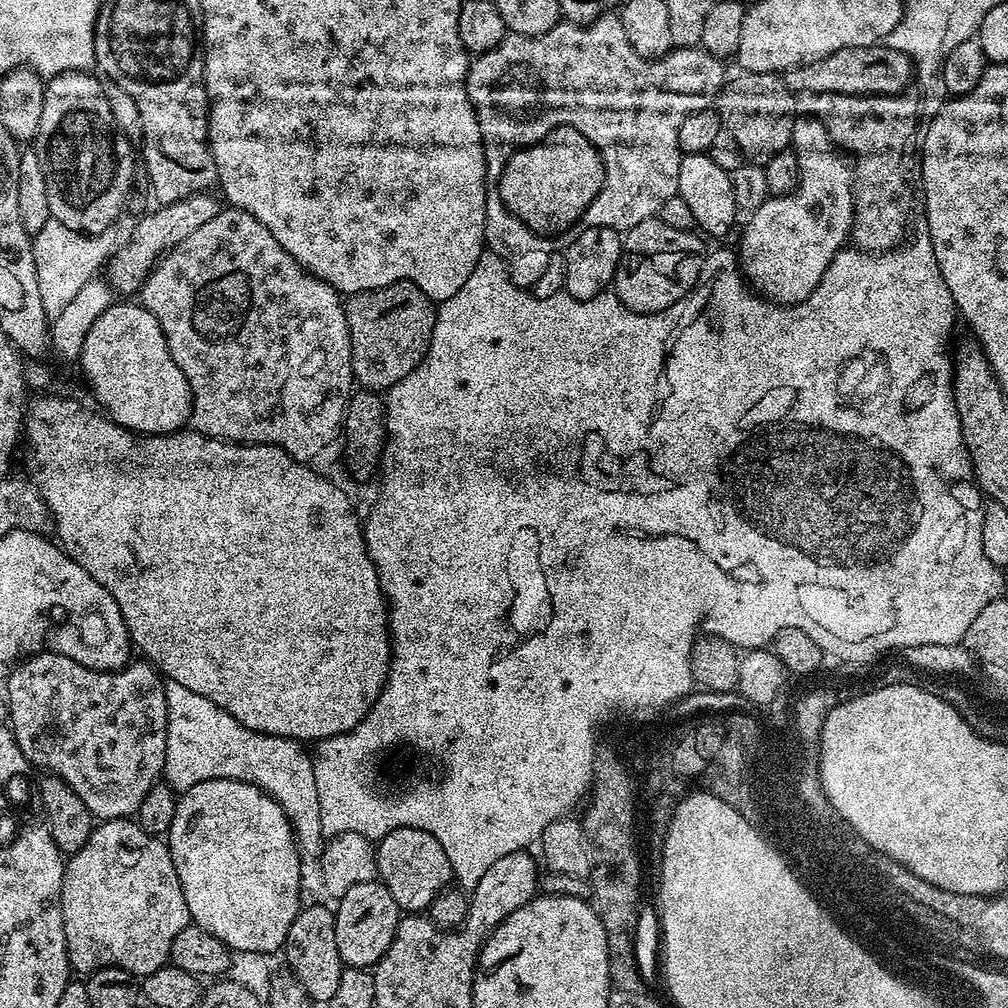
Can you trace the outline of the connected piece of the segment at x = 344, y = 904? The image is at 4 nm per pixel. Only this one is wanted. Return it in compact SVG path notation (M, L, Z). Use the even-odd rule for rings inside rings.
M376 880L350 886L335 905L336 937L338 954L349 968L371 969L386 954L390 942L396 936L396 927L402 915L400 907L394 902L390 890Z

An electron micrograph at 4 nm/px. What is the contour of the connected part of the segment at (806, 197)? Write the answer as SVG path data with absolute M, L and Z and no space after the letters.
M797 115L792 131L792 144L800 160L799 188L795 188L789 196L770 198L765 204L758 206L758 210L747 217L748 225L744 228L744 237L740 240L740 248L738 247L738 263L743 279L757 293L785 306L802 303L818 286L818 282L822 282L822 276L832 267L834 254L838 254L849 243L852 230L853 165L833 144L823 122L817 120L815 115L807 115Z

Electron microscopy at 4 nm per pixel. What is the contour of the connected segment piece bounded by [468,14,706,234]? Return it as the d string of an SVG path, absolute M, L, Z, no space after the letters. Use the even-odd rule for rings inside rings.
M601 14L598 19L587 26L561 22L541 36L509 34L504 37L503 42L497 48L489 52L479 53L468 66L468 97L472 107L476 109L478 126L484 139L484 159L488 162L492 162L492 160L506 161L517 148L528 148L532 144L540 143L555 128L570 126L574 130L578 130L600 151L600 157L604 163L604 185L598 198L594 198L594 202L590 202L590 206L584 211L583 227L613 228L614 231L623 234L629 228L638 226L638 222L646 222L659 217L666 198L679 193L678 174L680 173L682 153L678 146L678 126L682 126L682 122L690 113L706 107L706 100L704 100L704 60L706 61L706 53L699 46L694 48L673 47L672 51L661 56L659 60L642 58L634 50L634 46L630 46L630 42L626 38L626 30L622 26L619 15L616 14Z

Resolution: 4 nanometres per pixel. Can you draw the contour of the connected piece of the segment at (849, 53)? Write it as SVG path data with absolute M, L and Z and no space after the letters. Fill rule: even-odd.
M854 46L843 48L821 60L789 68L783 75L784 84L794 94L812 92L813 97L824 92L847 96L899 96L914 80L914 61L895 46Z

